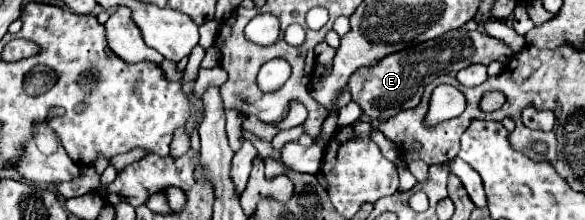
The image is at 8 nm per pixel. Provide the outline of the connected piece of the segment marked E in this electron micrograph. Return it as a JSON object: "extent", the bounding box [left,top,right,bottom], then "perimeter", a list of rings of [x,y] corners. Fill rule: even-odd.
{"extent":[348,27,514,121],"perimeter":[[[460,27],[456,31],[446,33],[444,37],[430,39],[422,45],[404,49],[400,53],[392,53],[380,59],[374,67],[358,69],[348,83],[348,89],[352,93],[352,99],[362,107],[364,115],[368,115],[372,121],[384,121],[402,109],[416,107],[422,99],[426,85],[438,79],[440,75],[456,73],[474,63],[480,65],[490,65],[492,61],[506,63],[510,61],[510,57],[514,57],[514,51],[504,41],[488,37],[480,29],[468,31],[466,27]]]}

